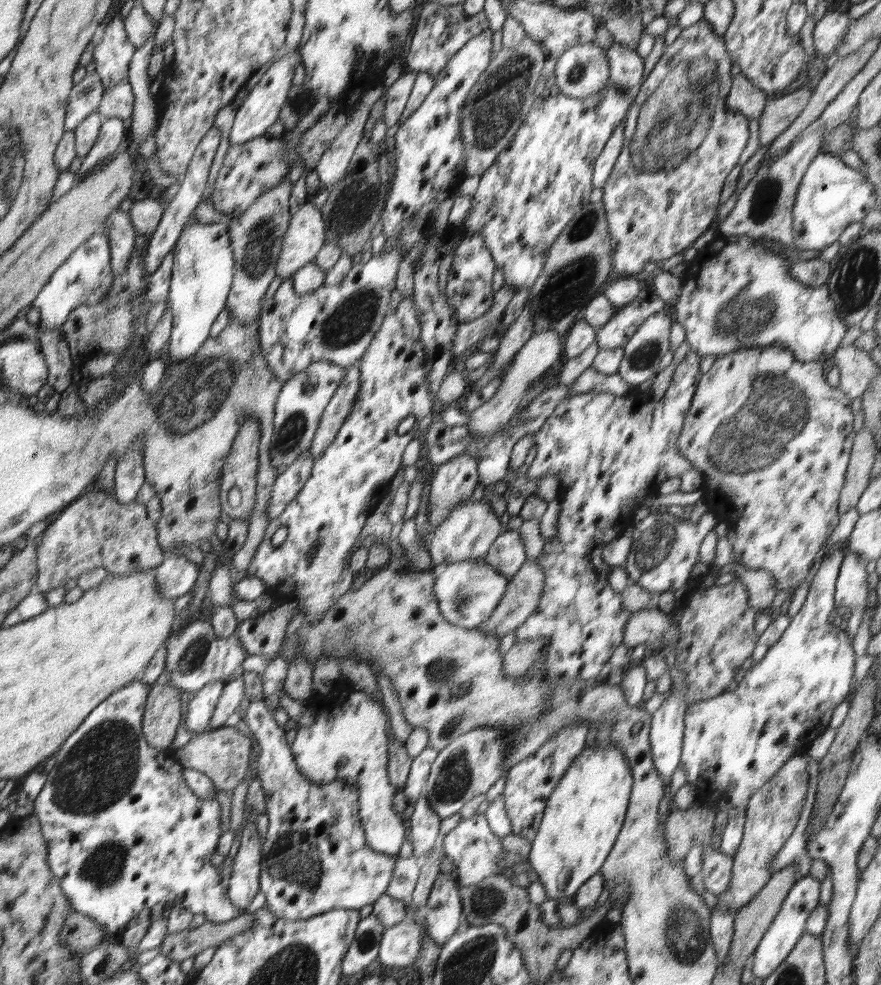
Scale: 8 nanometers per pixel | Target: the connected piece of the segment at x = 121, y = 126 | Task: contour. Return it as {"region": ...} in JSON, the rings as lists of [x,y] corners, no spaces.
{"region":[[[110,118],[101,124],[101,129],[94,146],[83,158],[80,169],[77,171],[77,180],[84,178],[90,170],[94,170],[102,160],[106,160],[110,154],[118,150],[124,132],[127,132],[128,124],[122,118]]]}

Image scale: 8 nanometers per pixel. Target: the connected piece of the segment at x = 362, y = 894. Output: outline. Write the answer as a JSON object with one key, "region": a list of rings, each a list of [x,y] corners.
{"region":[[[264,700],[250,701],[243,715],[242,726],[258,741],[262,752],[258,756],[258,778],[264,792],[268,815],[268,832],[261,845],[261,871],[259,891],[266,895],[267,908],[282,920],[302,920],[322,914],[330,909],[361,909],[375,903],[384,895],[400,856],[390,856],[372,850],[366,842],[365,831],[358,820],[358,794],[352,786],[333,782],[314,784],[301,776],[294,764],[290,745],[285,739],[285,731],[276,723],[274,715],[264,704]]]}

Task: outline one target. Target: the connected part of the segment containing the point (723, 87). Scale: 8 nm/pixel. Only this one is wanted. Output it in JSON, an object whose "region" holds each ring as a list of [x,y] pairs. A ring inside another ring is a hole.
{"region":[[[702,18],[694,25],[682,29],[678,38],[665,48],[654,69],[650,72],[648,78],[644,80],[644,83],[642,83],[636,98],[632,101],[623,122],[625,126],[623,130],[623,145],[614,168],[606,184],[602,187],[604,192],[601,199],[606,211],[607,225],[609,226],[611,236],[613,272],[617,273],[619,277],[631,277],[641,271],[643,272],[648,262],[666,261],[671,256],[674,256],[674,254],[685,252],[699,236],[702,236],[704,232],[715,225],[719,208],[718,201],[720,200],[724,180],[732,172],[732,168],[738,164],[740,154],[742,154],[742,150],[744,150],[746,142],[748,142],[748,136],[750,136],[750,133],[748,133],[749,119],[741,112],[726,106],[726,98],[733,82],[731,74],[732,64],[733,61],[725,48],[725,40],[722,36],[716,36],[710,23],[707,23]]]}

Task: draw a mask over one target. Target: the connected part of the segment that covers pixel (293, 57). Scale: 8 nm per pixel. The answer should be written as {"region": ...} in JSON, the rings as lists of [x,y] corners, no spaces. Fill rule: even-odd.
{"region":[[[295,48],[286,56],[278,54],[274,63],[248,93],[240,107],[236,109],[236,115],[234,116],[234,122],[229,135],[229,145],[244,144],[246,141],[260,136],[269,126],[272,126],[280,119],[279,112],[287,101],[288,91],[292,86],[292,76],[294,76],[294,70],[296,70],[298,63],[301,63],[299,48]]]}

